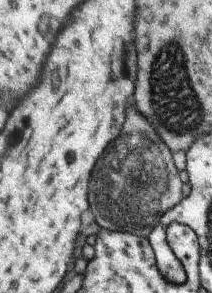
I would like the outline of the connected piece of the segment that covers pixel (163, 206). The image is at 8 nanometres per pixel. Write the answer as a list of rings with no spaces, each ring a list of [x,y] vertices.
[[[132,103],[119,137],[105,149],[105,155],[93,169],[93,185],[89,185],[89,207],[96,223],[109,231],[124,231],[148,237],[161,217],[173,209],[183,197],[183,183],[175,168],[172,152]]]

